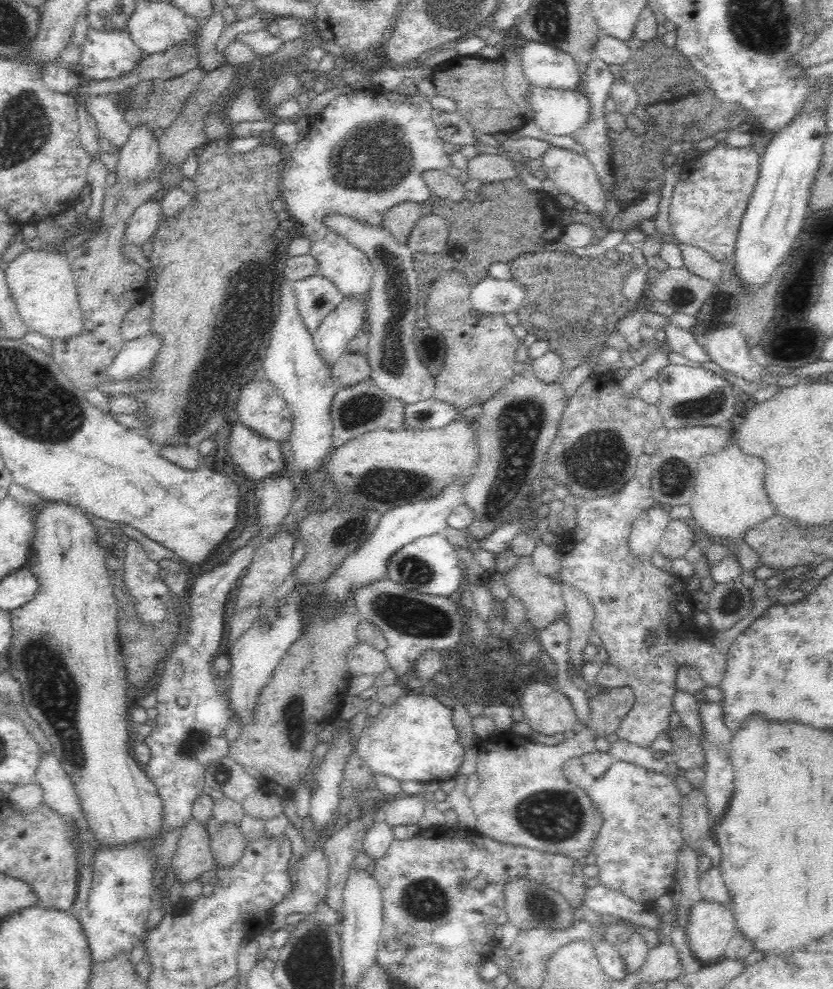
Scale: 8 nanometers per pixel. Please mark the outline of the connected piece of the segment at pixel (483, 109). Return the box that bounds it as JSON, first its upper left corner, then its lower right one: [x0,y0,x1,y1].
[431,56,526,135]

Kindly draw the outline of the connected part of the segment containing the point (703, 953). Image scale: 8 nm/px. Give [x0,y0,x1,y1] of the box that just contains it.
[684,901,737,964]

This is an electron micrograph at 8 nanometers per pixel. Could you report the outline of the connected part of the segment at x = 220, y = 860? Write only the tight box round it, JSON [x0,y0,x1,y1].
[211,824,246,868]

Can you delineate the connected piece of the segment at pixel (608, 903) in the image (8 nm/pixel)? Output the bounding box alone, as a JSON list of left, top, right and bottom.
[584,884,660,930]

